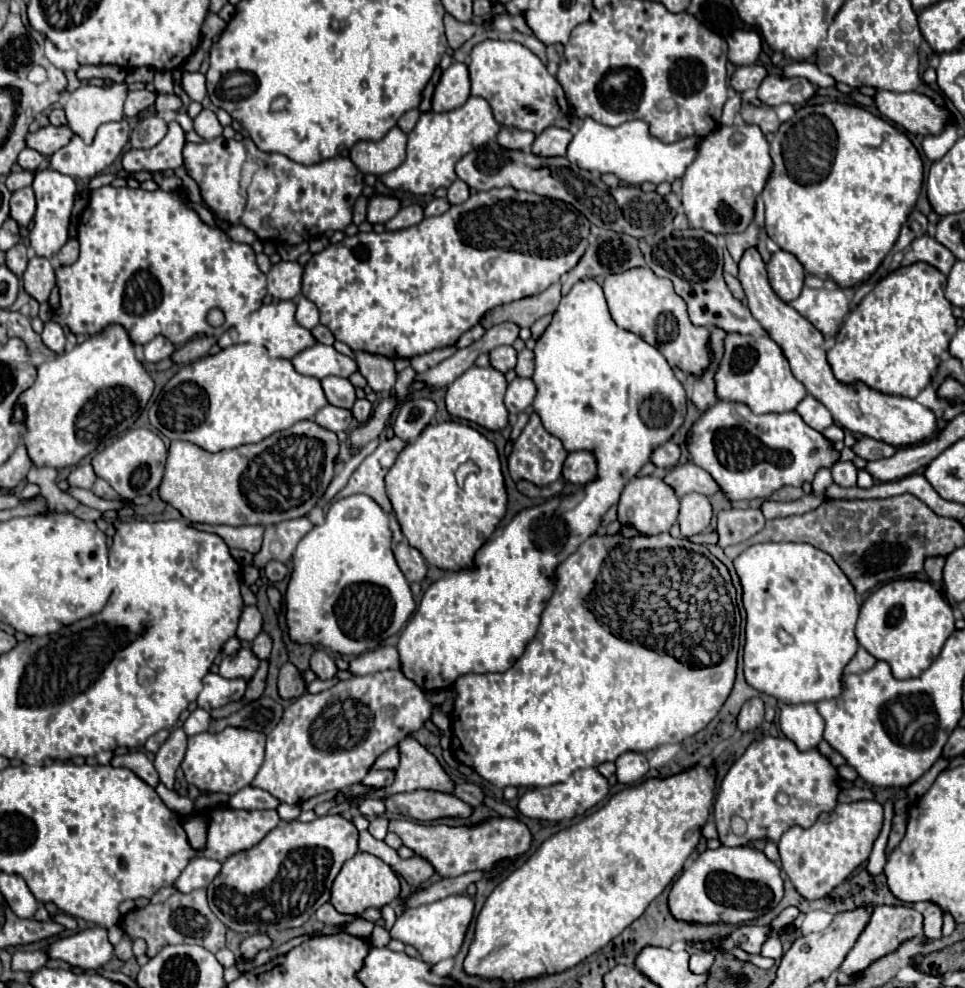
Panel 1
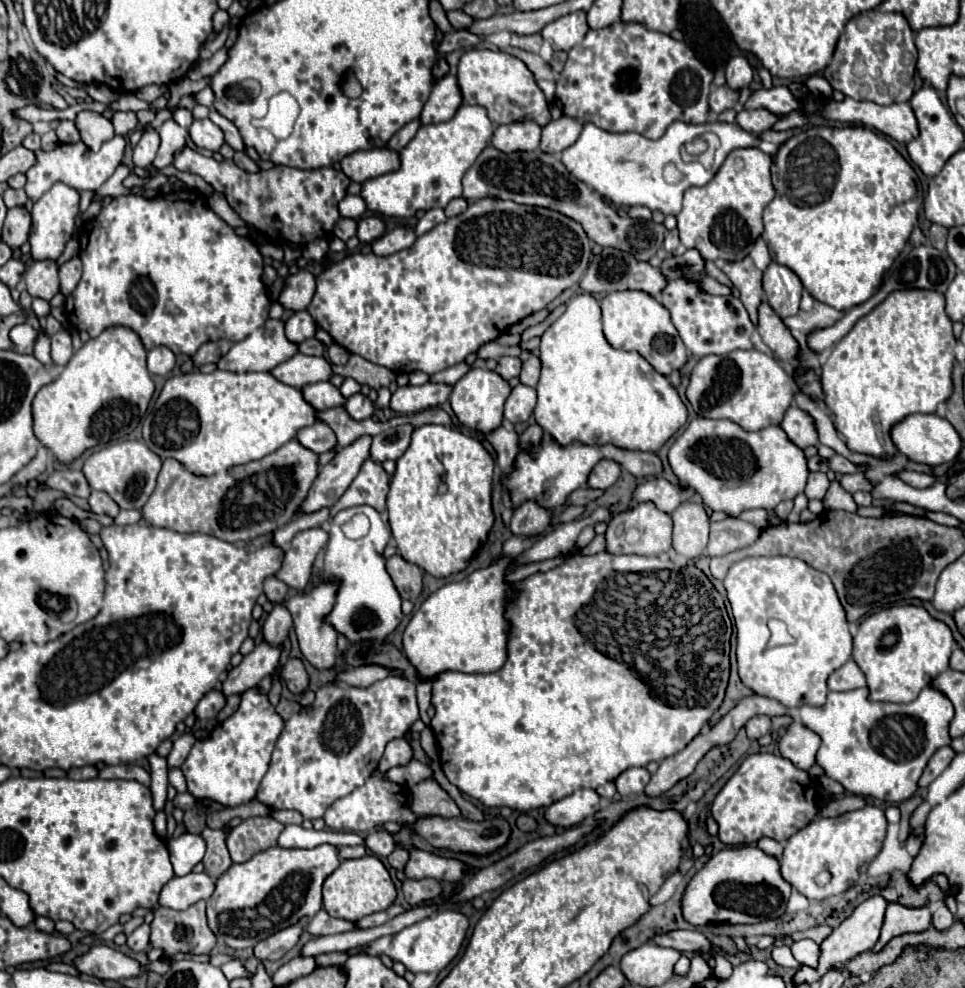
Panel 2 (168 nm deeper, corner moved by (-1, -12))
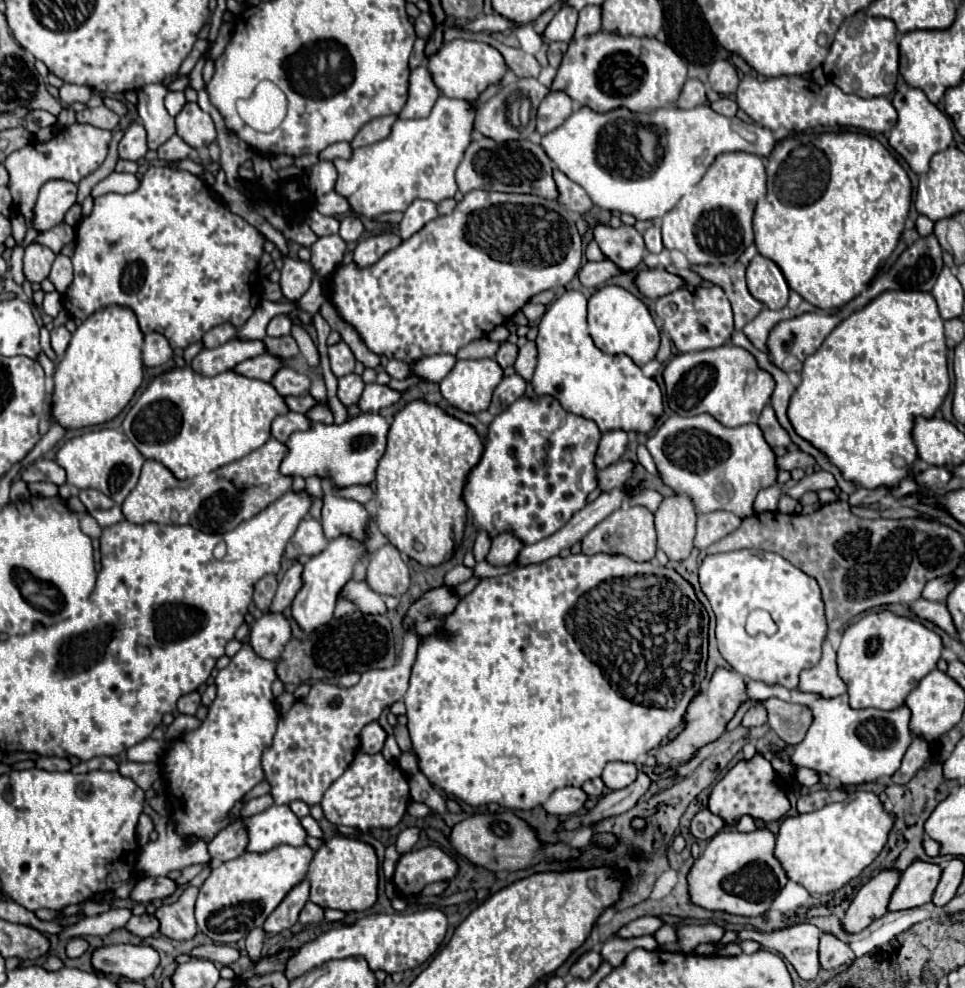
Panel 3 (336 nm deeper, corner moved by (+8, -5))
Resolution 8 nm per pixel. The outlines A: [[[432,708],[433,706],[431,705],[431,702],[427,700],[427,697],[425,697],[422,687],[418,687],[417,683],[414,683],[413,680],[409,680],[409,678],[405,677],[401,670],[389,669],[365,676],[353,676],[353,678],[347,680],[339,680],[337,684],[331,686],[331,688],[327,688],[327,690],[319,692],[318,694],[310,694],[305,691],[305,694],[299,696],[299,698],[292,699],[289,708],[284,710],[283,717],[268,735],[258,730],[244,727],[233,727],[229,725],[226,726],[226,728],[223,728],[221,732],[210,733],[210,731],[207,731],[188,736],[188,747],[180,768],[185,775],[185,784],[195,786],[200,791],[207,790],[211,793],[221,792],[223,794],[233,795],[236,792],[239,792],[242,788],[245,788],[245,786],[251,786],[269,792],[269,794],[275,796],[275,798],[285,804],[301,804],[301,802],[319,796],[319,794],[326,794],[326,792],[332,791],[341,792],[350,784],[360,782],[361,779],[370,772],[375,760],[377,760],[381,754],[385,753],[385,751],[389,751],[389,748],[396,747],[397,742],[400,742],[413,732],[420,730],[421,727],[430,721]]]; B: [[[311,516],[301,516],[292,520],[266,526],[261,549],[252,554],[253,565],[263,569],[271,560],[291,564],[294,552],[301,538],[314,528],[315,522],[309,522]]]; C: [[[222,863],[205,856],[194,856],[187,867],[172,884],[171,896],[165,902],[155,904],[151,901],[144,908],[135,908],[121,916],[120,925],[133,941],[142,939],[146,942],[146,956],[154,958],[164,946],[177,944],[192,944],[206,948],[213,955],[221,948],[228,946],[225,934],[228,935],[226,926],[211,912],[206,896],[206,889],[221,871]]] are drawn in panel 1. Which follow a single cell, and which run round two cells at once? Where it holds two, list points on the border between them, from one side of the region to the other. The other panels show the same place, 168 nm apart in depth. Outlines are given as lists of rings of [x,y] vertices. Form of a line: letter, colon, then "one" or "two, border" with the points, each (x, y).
A: two, border (266, 735), (263, 760), (250, 785)
B: one
C: two, border (205, 889), (198, 887), (187, 893), (173, 890)

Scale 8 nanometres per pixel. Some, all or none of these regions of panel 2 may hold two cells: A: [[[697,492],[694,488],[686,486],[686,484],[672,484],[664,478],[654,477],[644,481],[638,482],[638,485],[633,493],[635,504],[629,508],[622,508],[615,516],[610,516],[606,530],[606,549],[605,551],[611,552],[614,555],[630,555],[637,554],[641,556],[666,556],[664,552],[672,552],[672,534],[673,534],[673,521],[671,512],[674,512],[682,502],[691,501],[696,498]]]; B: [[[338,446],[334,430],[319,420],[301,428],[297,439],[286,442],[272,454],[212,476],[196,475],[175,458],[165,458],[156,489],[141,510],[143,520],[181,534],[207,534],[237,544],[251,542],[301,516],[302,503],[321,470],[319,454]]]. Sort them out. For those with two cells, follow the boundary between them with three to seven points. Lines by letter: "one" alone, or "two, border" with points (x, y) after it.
A: two, border (636, 502), (652, 501), (660, 509), (670, 514)
B: two, border (297, 438), (304, 446), (313, 450), (318, 455)

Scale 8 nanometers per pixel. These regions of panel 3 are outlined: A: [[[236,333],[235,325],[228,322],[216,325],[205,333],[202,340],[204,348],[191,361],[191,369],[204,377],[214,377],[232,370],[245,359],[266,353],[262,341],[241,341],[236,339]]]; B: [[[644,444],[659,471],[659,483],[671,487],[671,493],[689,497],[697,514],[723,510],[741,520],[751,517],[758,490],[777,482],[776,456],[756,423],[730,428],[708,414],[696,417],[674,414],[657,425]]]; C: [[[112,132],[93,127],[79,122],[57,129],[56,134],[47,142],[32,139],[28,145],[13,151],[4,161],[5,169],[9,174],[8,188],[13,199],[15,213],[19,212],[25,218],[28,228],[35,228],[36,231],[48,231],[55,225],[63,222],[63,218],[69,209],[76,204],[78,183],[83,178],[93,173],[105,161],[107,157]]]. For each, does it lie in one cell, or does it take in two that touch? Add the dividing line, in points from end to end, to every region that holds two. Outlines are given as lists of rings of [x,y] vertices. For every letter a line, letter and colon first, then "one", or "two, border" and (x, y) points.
A: two, border (235, 338), (214, 347), (204, 348)
B: one
C: two, border (76, 184), (71, 180), (48, 180), (38, 191), (33, 207), (32, 226)

